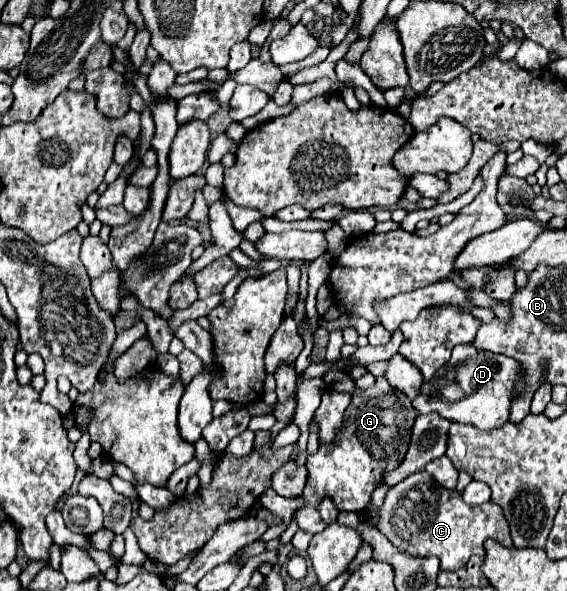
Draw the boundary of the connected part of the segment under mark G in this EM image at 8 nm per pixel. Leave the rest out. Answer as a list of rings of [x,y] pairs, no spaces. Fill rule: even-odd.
[[[377,377],[377,383],[371,389],[353,393],[351,405],[345,411],[343,429],[337,433],[335,441],[331,445],[321,445],[315,455],[307,457],[309,477],[307,477],[307,485],[303,489],[303,495],[287,499],[287,497],[279,497],[272,488],[269,488],[259,497],[259,501],[273,517],[283,519],[285,523],[291,521],[291,515],[297,509],[301,509],[301,507],[317,507],[319,501],[323,501],[325,497],[329,497],[339,511],[363,511],[365,505],[371,499],[371,493],[381,483],[383,473],[389,473],[389,471],[397,469],[397,465],[401,465],[401,457],[405,457],[407,447],[409,447],[411,427],[413,427],[415,417],[417,417],[417,413],[413,411],[411,401],[401,391],[393,389],[389,385],[389,381],[385,381],[385,377]]]

